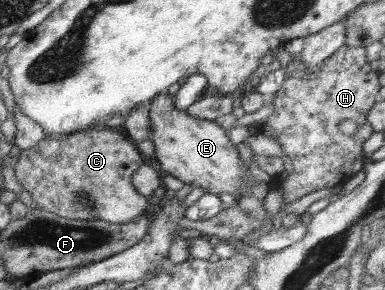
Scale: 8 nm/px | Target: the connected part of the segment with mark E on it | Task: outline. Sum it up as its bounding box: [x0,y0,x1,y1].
[148,92,254,199]

